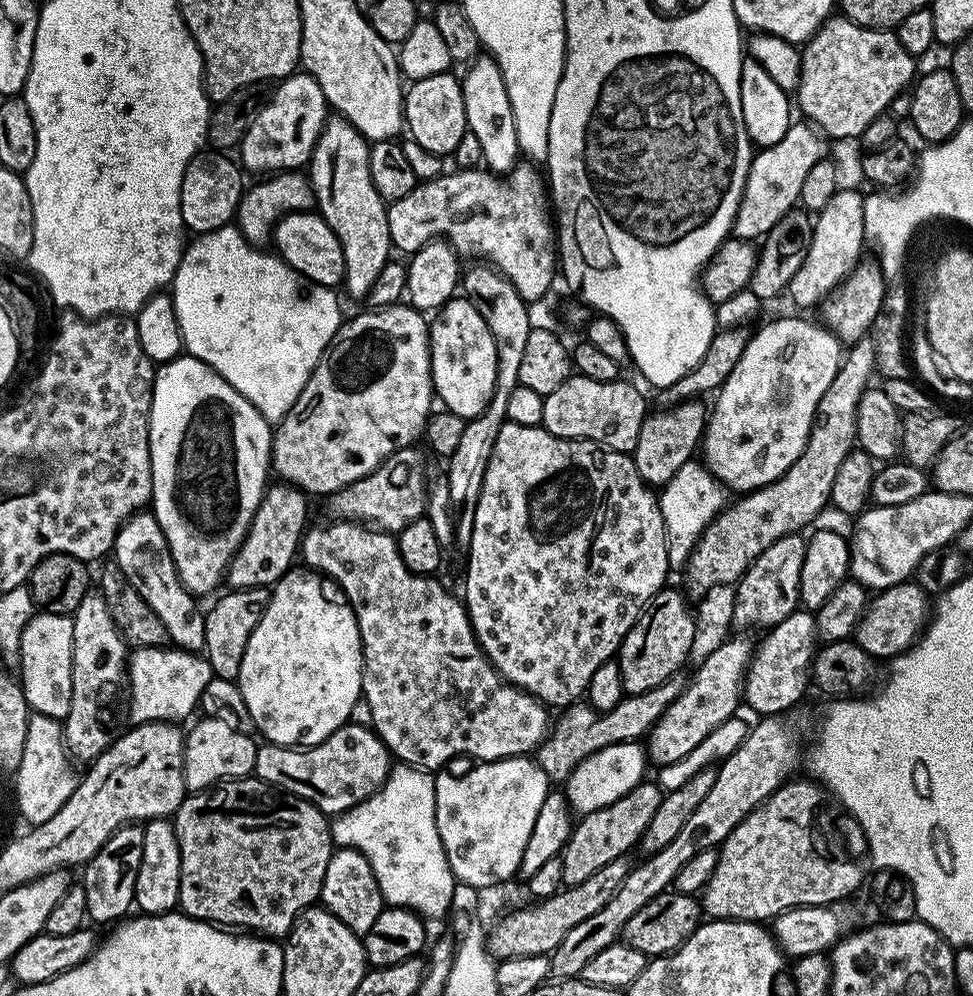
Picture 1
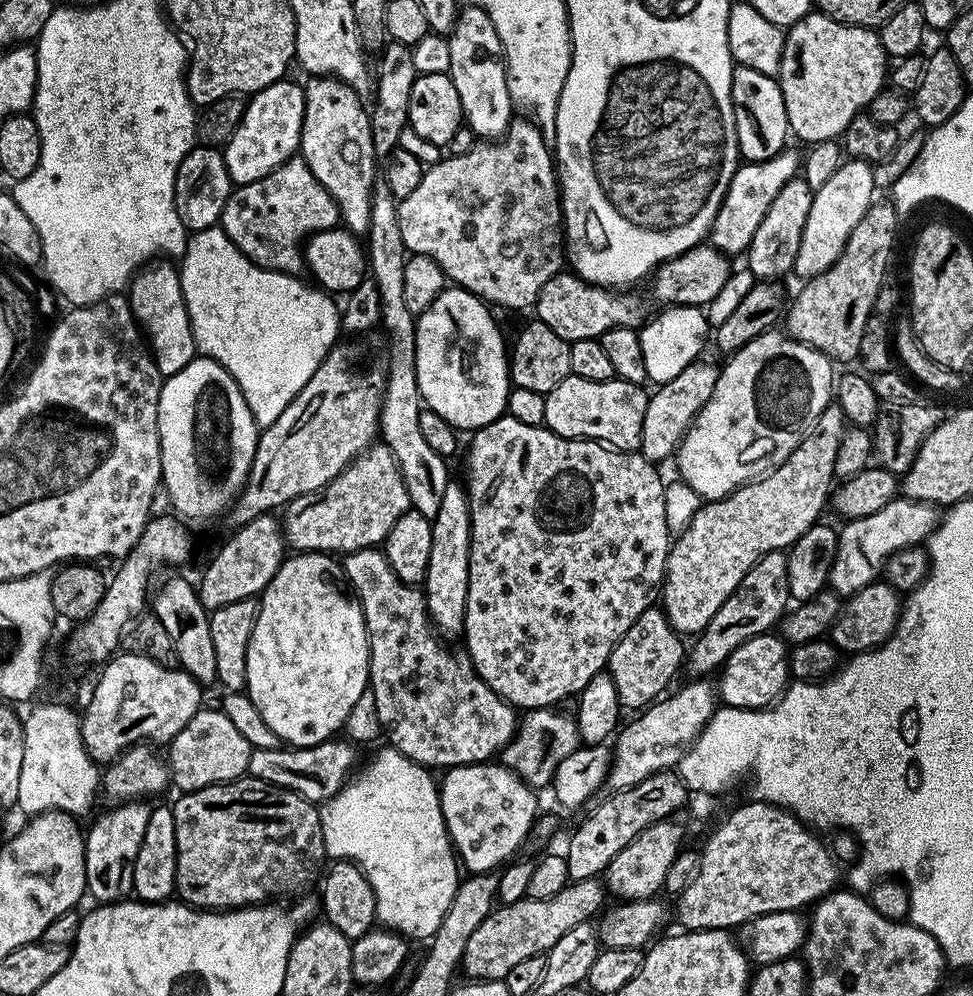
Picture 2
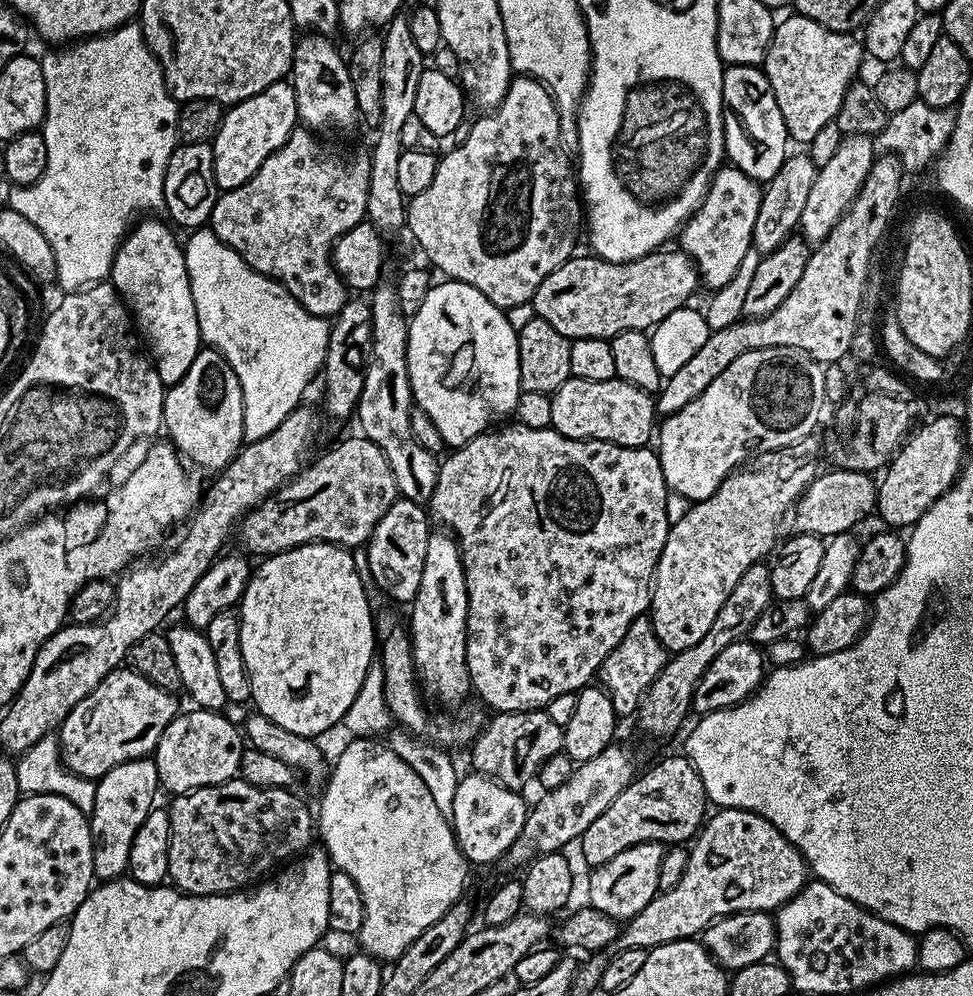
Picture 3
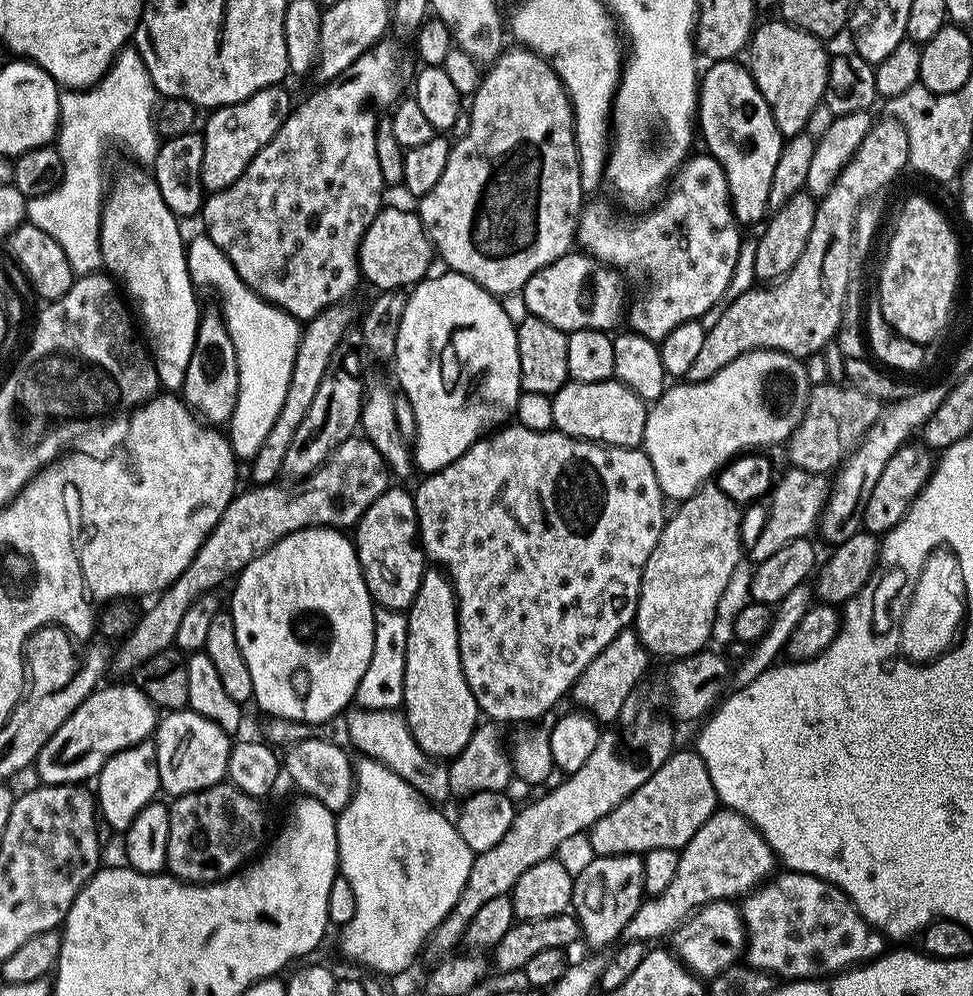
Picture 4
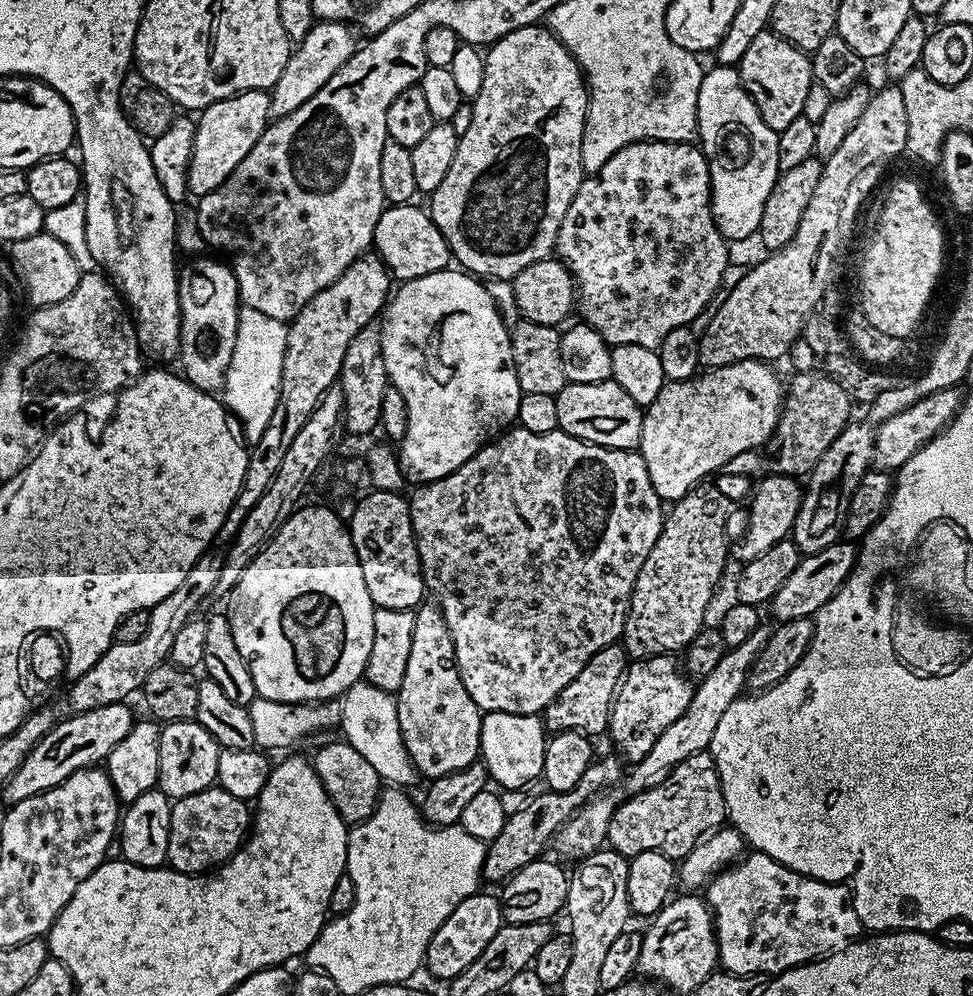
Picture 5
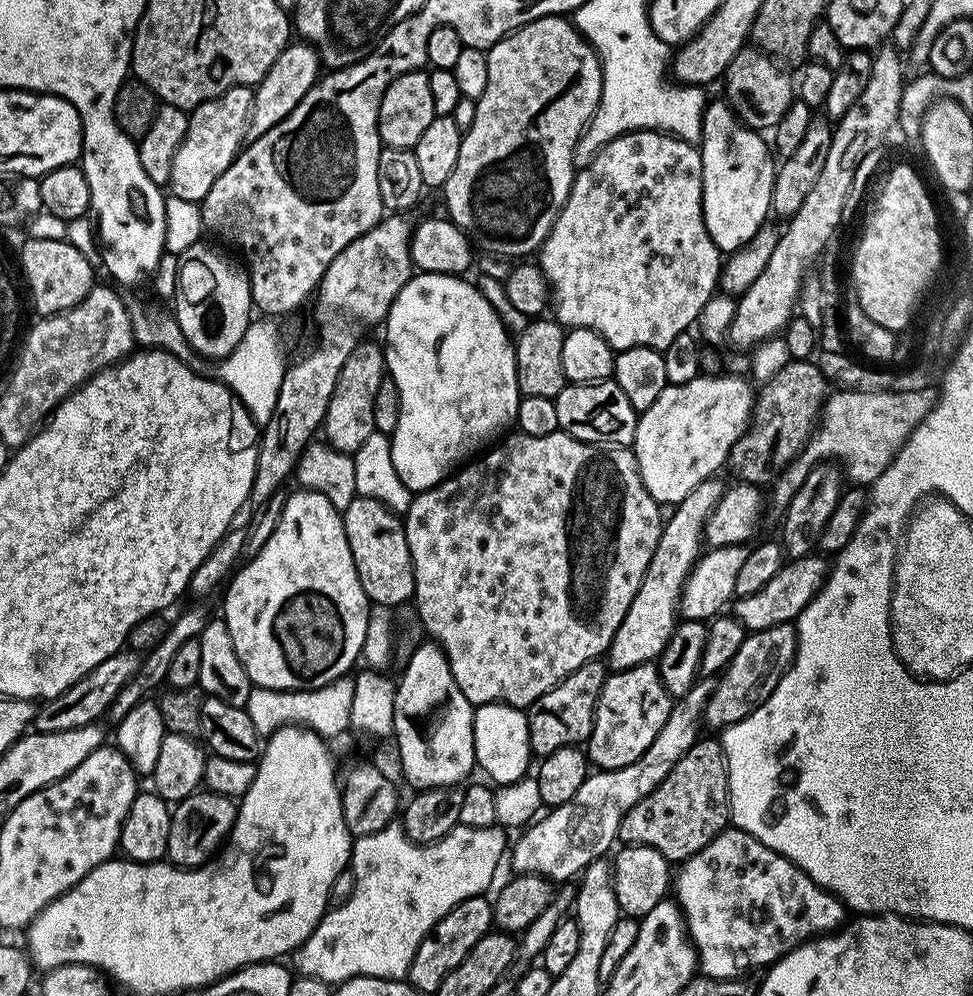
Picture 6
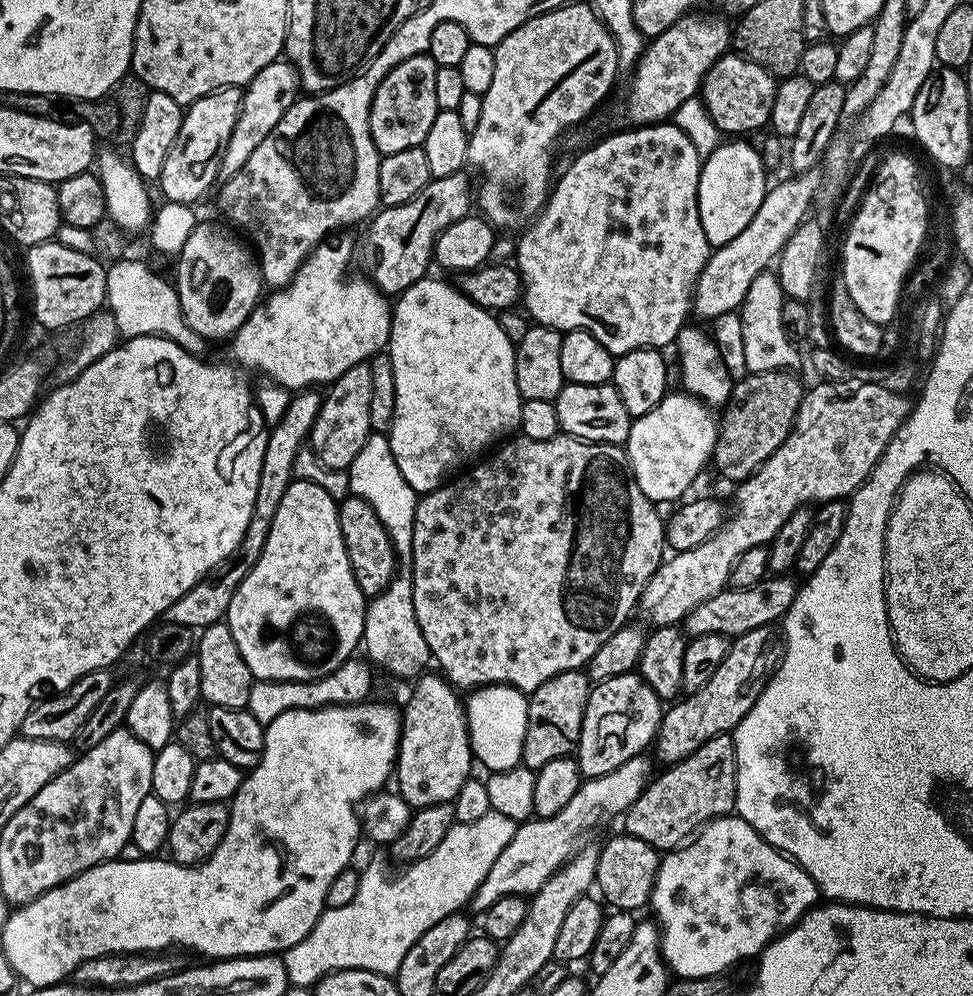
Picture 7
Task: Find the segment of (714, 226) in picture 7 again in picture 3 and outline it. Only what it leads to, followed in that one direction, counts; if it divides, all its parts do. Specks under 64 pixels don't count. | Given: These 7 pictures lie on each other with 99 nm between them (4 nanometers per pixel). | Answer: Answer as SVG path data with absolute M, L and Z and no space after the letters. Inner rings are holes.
M729 64L724 69L722 78L722 98L724 99L724 150L731 167L742 170L751 180L767 182L778 174L778 166L782 166L785 156L789 155L790 137L786 130L786 122L782 122L782 110L778 110L778 102L774 102L774 90L770 90L770 82L766 78L763 67L755 64Z

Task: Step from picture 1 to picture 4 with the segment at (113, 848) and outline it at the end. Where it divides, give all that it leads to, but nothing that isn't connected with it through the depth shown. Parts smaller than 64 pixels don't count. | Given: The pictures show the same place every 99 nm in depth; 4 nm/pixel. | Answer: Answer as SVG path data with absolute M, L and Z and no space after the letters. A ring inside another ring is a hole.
M147 739L114 753L101 766L94 784L96 784L94 799L98 805L98 812L103 823L105 820L117 834L127 832L130 822L134 822L134 818L142 809L157 799L156 792L161 791L155 743L151 739Z

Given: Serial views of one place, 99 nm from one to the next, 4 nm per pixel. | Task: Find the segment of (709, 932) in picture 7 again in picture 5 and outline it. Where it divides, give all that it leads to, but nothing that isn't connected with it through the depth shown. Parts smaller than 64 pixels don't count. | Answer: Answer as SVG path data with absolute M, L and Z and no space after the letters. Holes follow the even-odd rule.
M749 851L741 855L736 863L729 864L724 871L713 876L706 885L706 899L716 925L719 967L733 976L778 976L781 972L838 952L862 936L858 910L854 910L852 890L847 883L828 884L825 880L803 876L779 864L765 852Z

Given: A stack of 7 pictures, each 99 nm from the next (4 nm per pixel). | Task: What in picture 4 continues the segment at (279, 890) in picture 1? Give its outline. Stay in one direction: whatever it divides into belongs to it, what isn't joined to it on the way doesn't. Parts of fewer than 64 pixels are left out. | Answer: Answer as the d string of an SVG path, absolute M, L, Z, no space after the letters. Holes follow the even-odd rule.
M227 782L175 797L168 810L170 838L166 838L167 871L189 884L213 884L216 880L237 875L265 843L264 808L260 804L263 803L257 797Z

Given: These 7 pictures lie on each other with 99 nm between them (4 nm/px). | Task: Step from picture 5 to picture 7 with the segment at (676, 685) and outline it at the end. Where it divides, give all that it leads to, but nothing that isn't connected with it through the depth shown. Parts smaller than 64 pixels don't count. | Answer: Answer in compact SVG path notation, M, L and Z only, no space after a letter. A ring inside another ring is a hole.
M635 671L623 672L614 678L599 681L589 691L582 718L582 734L574 753L581 777L610 774L622 762L634 758L651 745L660 729L662 702L654 690Z

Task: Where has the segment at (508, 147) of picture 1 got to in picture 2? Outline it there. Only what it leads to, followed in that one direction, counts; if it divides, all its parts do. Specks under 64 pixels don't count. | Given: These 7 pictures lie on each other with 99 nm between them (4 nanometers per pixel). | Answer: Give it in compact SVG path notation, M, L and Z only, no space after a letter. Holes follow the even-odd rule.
M479 6L461 7L460 16L447 42L450 46L447 73L458 89L458 98L462 98L467 127L477 138L488 142L499 140L514 119L514 105L506 86L508 75L504 69L502 42L498 38L498 30L494 30L494 22L490 22L490 14L486 14L486 10Z

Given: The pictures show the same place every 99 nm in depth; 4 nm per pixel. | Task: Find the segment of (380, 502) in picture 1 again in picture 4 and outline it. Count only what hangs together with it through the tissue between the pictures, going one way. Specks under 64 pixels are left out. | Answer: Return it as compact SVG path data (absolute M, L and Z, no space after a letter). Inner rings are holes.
M353 438L339 444L331 458L314 470L314 474L287 486L289 488L283 488L280 482L252 486L249 492L241 491L232 497L190 566L186 566L184 573L170 587L159 593L157 600L160 601L141 615L132 633L119 643L117 648L120 649L111 653L110 668L113 673L135 673L136 667L146 662L146 658L173 647L178 626L192 603L200 596L215 593L215 588L223 580L231 581L239 576L246 565L286 538L286 534L294 534L303 528L348 530L359 524L374 498L390 487L390 473L382 454L374 450L370 441Z

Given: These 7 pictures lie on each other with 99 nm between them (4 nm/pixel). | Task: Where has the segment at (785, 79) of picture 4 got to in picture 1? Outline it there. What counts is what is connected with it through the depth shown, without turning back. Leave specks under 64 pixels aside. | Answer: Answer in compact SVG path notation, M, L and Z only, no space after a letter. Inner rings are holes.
M833 14L821 28L803 45L800 54L800 81L794 93L794 100L800 103L807 119L825 137L836 140L858 138L874 122L874 118L885 115L894 98L905 95L906 89L917 79L917 57L902 50L895 31L879 28L863 28L843 14Z

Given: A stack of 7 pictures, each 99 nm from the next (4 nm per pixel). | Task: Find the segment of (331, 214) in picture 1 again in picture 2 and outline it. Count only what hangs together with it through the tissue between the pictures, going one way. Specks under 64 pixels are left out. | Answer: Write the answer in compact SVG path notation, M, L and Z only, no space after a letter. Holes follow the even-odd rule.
M312 76L309 84L303 85L304 117L298 154L310 166L314 178L334 198L340 211L343 227L353 234L367 233L370 226L370 202L372 187L378 182L378 157L374 150L372 137L372 118L366 104L363 104L361 93L355 92L346 82L335 76Z

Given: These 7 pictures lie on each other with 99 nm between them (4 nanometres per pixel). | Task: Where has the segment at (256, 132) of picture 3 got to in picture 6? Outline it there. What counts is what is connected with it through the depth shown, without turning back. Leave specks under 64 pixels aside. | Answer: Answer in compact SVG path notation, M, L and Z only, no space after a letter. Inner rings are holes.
M240 84L191 109L186 138L182 138L182 146L178 146L174 166L170 168L167 187L171 195L199 202L210 194L210 186L218 182L245 143L248 115L252 113L252 94L253 89L249 85Z

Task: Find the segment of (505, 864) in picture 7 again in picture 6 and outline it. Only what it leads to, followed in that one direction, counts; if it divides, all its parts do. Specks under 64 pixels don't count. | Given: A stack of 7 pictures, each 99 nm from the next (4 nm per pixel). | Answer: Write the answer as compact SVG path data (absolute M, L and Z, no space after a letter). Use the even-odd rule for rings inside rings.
M697 679L696 685L673 703L668 721L650 746L630 766L596 770L578 786L578 794L570 802L557 804L519 833L520 841L510 848L510 860L520 874L535 874L549 882L579 877L590 862L601 859L604 851L617 843L622 818L642 798L646 798L663 782L666 774L696 744L701 735L704 707L714 684L711 679Z

